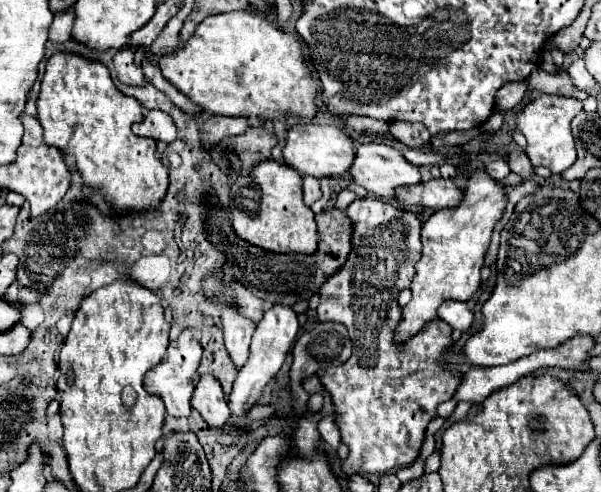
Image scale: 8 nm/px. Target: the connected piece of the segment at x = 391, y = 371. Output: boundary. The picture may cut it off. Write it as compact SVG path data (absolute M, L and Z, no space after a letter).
M374 196L354 200L348 206L346 214L354 224L352 252L346 264L322 286L316 314L318 322L340 322L348 328L348 336L352 336L352 356L338 368L328 368L326 372L322 372L320 382L332 396L336 426L342 434L342 442L350 450L348 458L342 460L344 474L348 476L358 472L384 474L394 468L404 468L418 458L428 422L436 418L438 404L454 396L462 376L456 368L444 366L446 364L444 352L452 350L454 342L452 342L452 328L442 320L426 324L420 330L420 334L416 334L404 346L396 346L392 340L394 330L402 318L402 310L398 308L396 298L402 288L410 286L414 266L422 256L422 244L420 244L422 222L418 220L418 214L396 208L384 200L376 200Z

